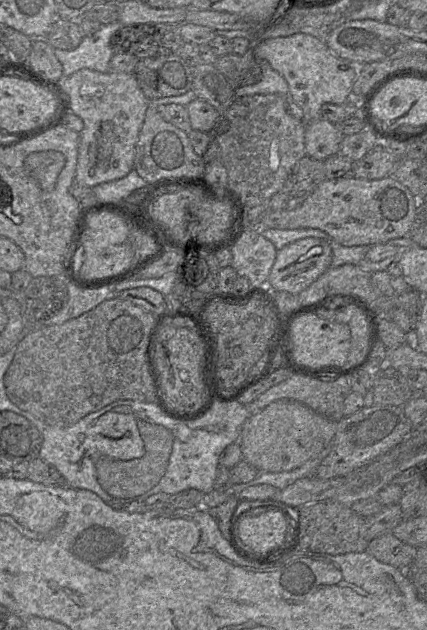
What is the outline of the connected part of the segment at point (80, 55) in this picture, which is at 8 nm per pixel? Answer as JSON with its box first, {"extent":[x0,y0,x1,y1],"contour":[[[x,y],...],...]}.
{"extent":[55,21,122,78],"contour":[[[119,21],[102,25],[91,36],[84,36],[74,50],[55,49],[55,56],[63,68],[63,77],[68,78],[81,69],[101,73],[111,71],[110,60],[114,54],[114,37],[122,28]]]}

